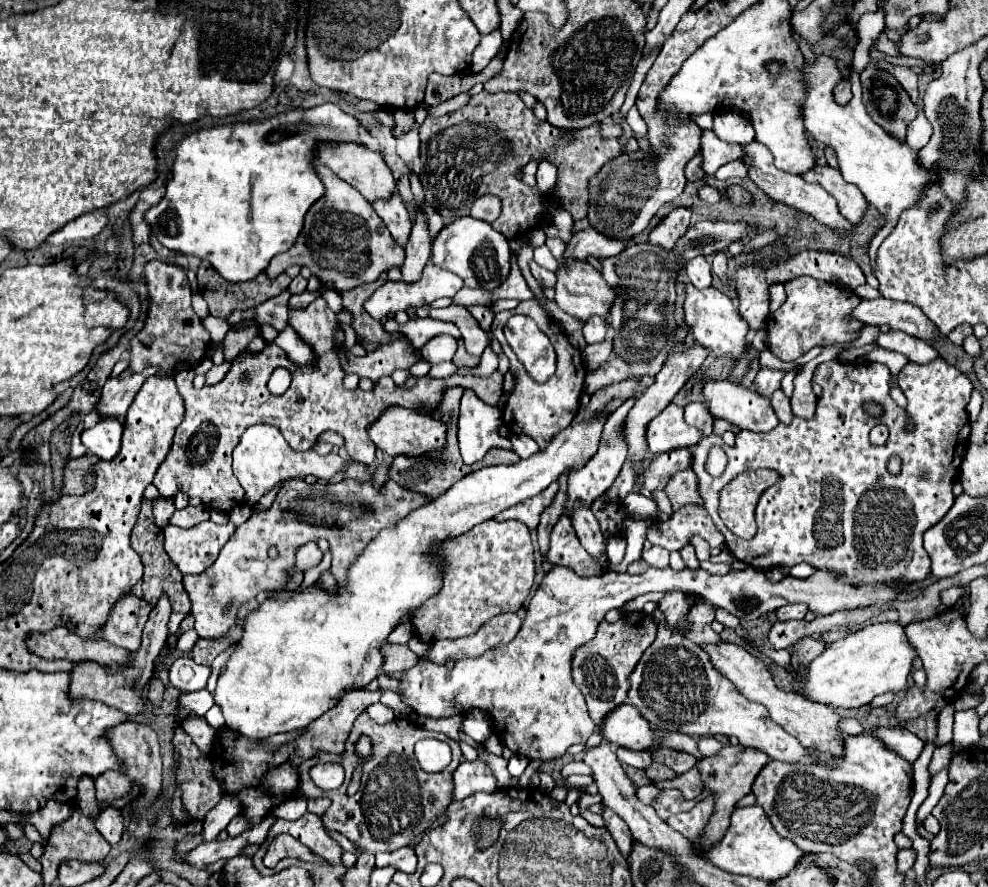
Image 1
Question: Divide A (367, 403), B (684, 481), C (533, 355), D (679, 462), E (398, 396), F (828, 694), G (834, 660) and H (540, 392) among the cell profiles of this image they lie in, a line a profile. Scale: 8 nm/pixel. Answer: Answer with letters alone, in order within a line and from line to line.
A E
B
C
D
F G
H

